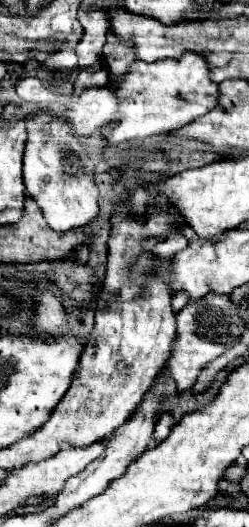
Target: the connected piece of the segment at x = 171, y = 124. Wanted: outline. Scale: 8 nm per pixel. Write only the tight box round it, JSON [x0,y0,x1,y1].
[67,53,219,145]

